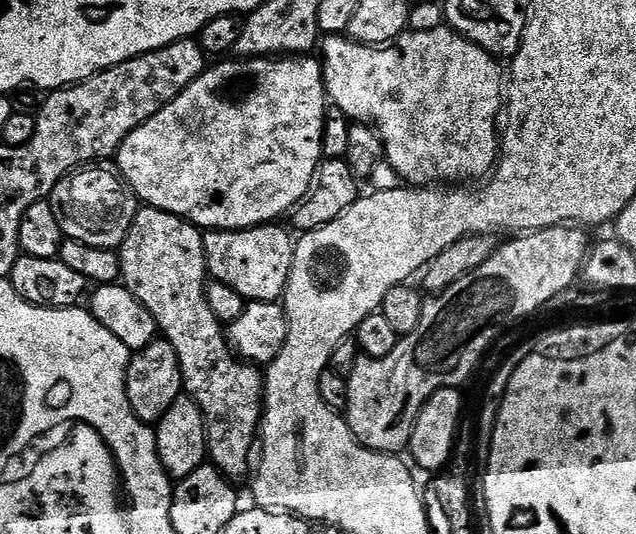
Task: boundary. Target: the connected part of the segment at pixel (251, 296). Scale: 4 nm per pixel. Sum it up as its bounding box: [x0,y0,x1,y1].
[203,224,295,302]

